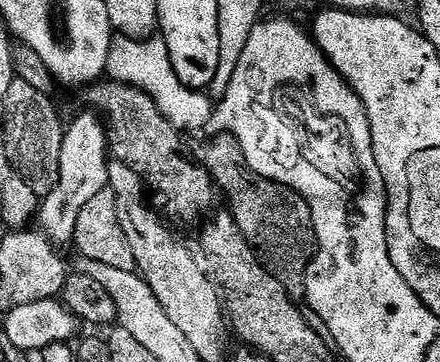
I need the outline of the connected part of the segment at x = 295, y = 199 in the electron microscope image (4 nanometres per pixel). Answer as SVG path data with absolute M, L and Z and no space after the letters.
M219 131L199 152L197 159L209 172L219 189L226 191L228 211L234 215L240 234L252 246L259 262L266 271L284 286L284 290L295 302L306 294L306 275L314 255L320 251L318 232L314 229L312 210L308 202L298 192L274 180L256 174L248 166L240 150L240 142L232 132Z

